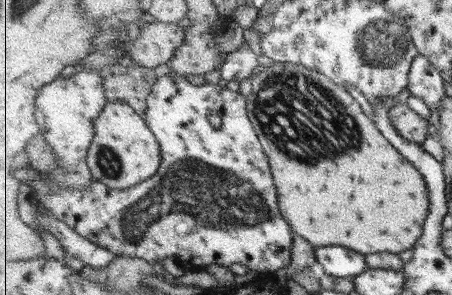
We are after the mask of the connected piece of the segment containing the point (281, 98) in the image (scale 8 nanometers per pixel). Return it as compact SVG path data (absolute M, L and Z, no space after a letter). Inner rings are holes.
M275 61L271 67L258 71L256 76L251 78L250 84L251 91L245 96L245 99L247 99L247 117L249 117L251 123L253 123L253 129L255 129L257 137L259 137L259 143L261 143L263 149L265 149L265 155L271 157L271 173L273 173L273 181L275 181L275 187L277 187L277 205L279 205L281 215L284 215L287 221L290 222L294 233L305 237L307 241L311 242L317 248L340 245L349 249L355 249L357 253L363 253L365 256L367 254L381 252L398 254L401 253L401 251L412 249L423 235L423 223L425 223L427 215L431 213L431 207L429 207L429 205L431 205L431 199L429 199L427 181L425 181L425 177L421 175L421 171L419 171L413 163L409 163L409 161L387 141L387 137L385 137L383 132L377 127L374 118L371 119L369 115L363 113L361 105L349 95L345 86L338 85L329 77L325 77L325 75L317 71L311 71L311 69L301 64L283 64ZM261 81L265 83L265 91L261 91L261 85L259 85Z

